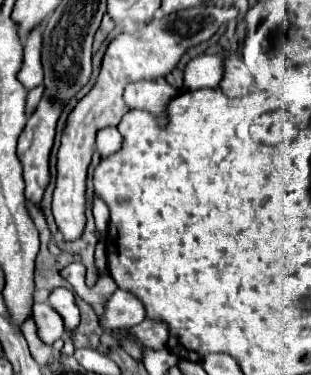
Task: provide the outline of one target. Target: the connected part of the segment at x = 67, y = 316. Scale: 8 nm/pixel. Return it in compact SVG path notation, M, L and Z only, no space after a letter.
M58 287L52 291L50 295L50 305L56 309L56 313L62 317L64 327L66 327L66 337L64 337L64 347L62 353L64 355L72 355L74 353L74 341L72 341L72 331L80 325L80 309L76 305L74 293L70 289Z

